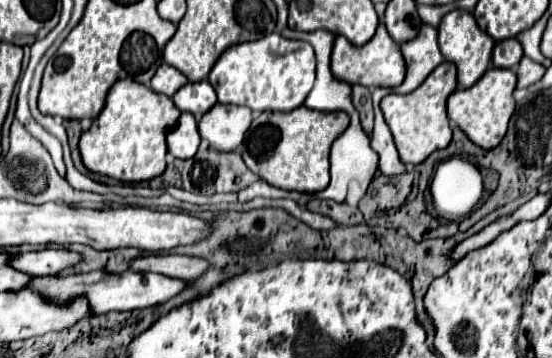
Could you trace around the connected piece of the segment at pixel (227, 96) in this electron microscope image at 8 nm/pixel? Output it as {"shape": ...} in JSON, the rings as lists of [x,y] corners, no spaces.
{"shape":[[[280,34],[264,36],[256,42],[230,46],[214,64],[208,80],[222,104],[248,106],[254,112],[288,112],[302,106],[316,78],[316,60],[310,44],[288,40]]]}

